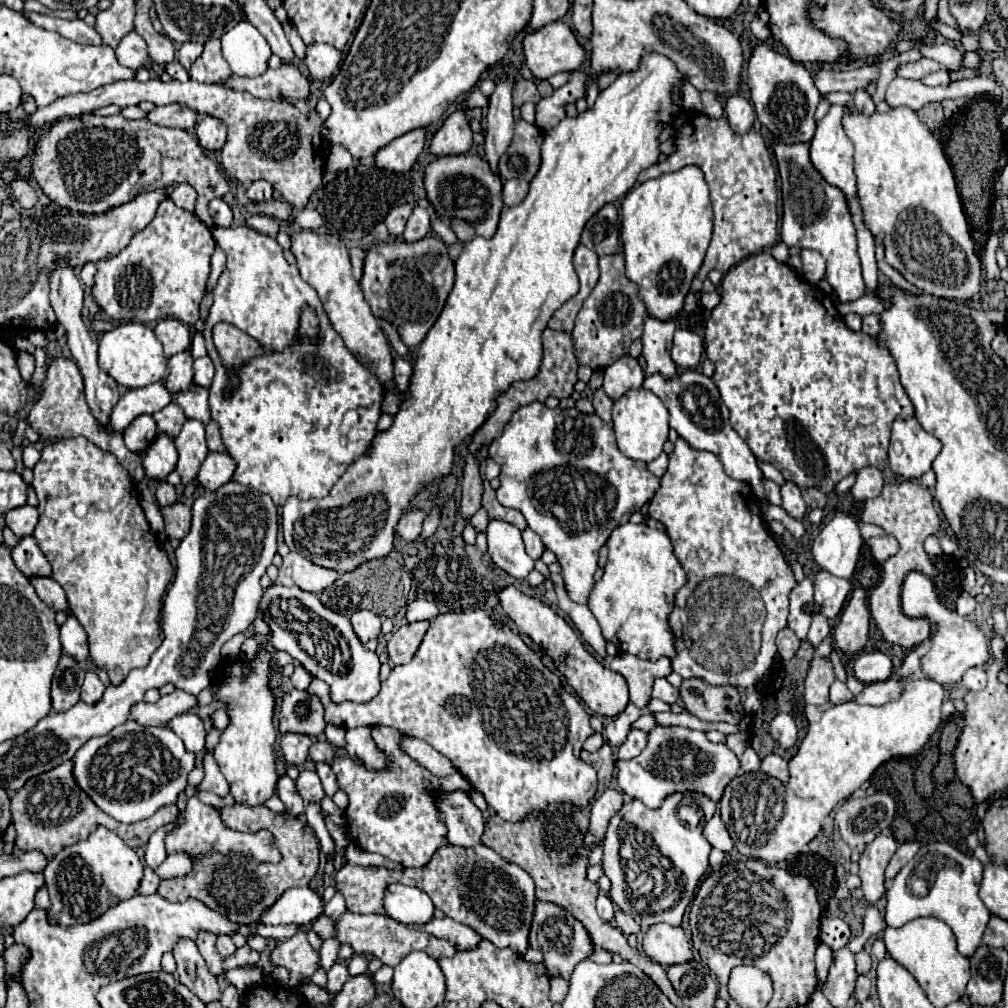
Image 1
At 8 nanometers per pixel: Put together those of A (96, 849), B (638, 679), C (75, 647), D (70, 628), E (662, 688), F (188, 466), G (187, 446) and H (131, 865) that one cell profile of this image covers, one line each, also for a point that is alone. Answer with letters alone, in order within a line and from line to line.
A H
B
C D
E
F G

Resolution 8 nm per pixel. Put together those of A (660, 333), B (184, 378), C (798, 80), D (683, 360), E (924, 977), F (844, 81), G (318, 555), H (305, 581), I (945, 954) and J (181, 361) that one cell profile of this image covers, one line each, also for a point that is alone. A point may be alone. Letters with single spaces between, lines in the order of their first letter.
A
B J
C
D
E I
F
G
H

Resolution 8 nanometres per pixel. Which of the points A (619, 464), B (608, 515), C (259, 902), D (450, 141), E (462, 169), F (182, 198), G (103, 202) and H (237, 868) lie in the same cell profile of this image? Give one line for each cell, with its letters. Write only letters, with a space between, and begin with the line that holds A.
A B
C H
D
E
F
G

